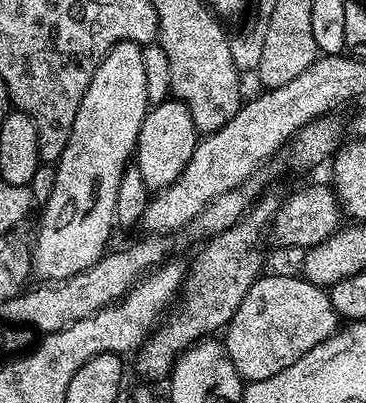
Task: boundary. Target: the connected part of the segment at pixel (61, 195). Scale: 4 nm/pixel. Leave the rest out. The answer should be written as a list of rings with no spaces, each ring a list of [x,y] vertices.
[[[119,41],[105,55],[97,67],[81,107],[73,119],[73,131],[65,151],[59,156],[55,169],[55,182],[47,197],[47,206],[39,217],[39,230],[33,237],[31,268],[40,282],[64,281],[89,267],[93,267],[108,252],[107,240],[111,237],[111,225],[116,224],[117,187],[121,187],[121,175],[132,160],[135,144],[141,131],[141,123],[147,117],[149,102],[146,95],[145,66],[142,59],[144,46],[138,41]]]

